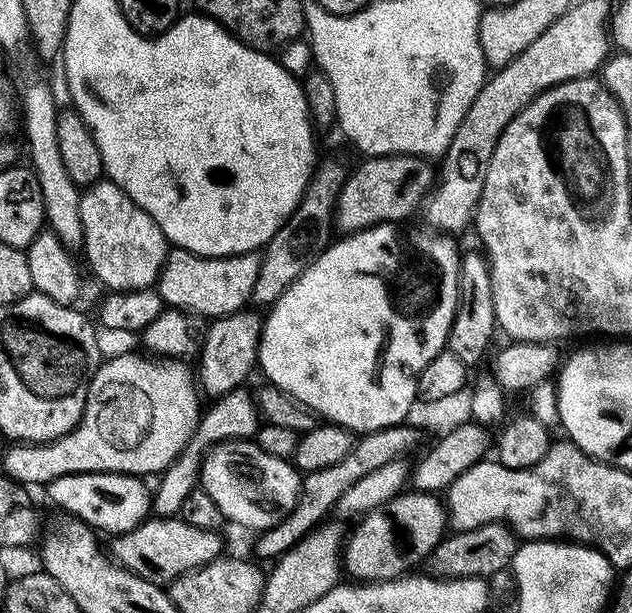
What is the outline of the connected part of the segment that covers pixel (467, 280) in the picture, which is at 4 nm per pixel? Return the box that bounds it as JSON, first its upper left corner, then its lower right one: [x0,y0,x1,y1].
[446,250,497,368]

